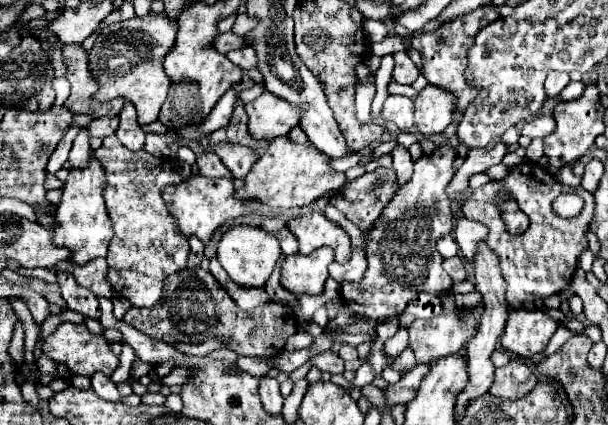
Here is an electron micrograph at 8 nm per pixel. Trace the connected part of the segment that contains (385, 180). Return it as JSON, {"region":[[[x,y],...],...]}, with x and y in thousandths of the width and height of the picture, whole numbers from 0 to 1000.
{"region":[[[625,395],[579,424],[564,440],[564,449],[544,464],[544,478],[594,544],[604,544],[620,520],[630,487],[643,473],[650,438],[646,398]]]}

